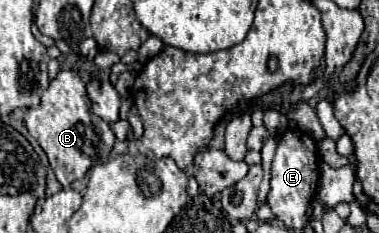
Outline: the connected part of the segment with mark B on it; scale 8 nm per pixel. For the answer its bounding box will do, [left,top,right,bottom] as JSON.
[24,71,116,189]

